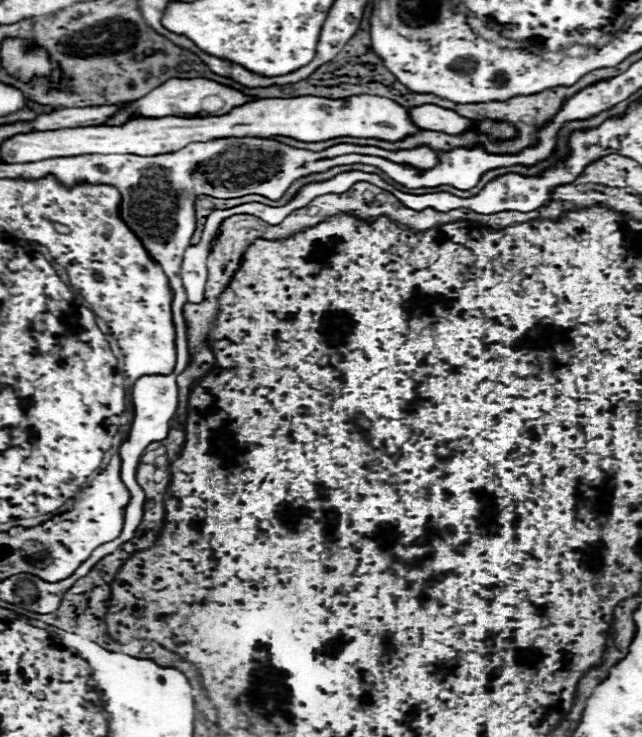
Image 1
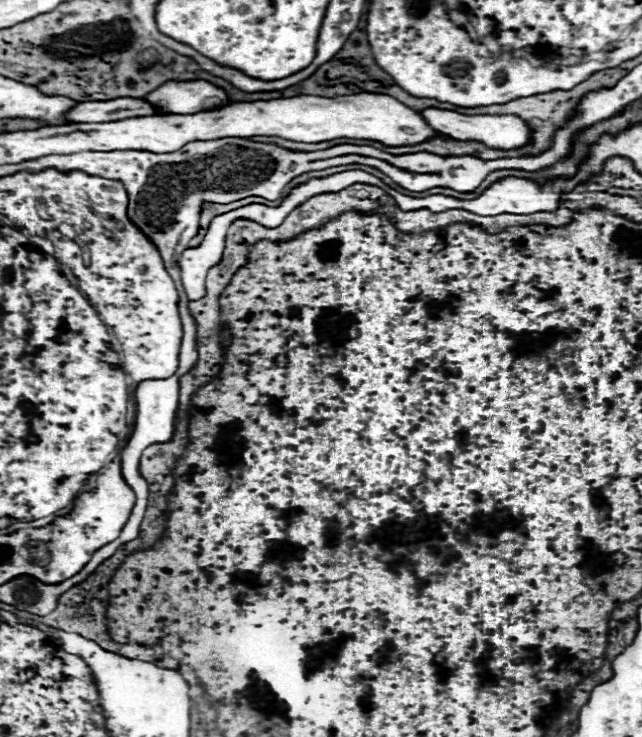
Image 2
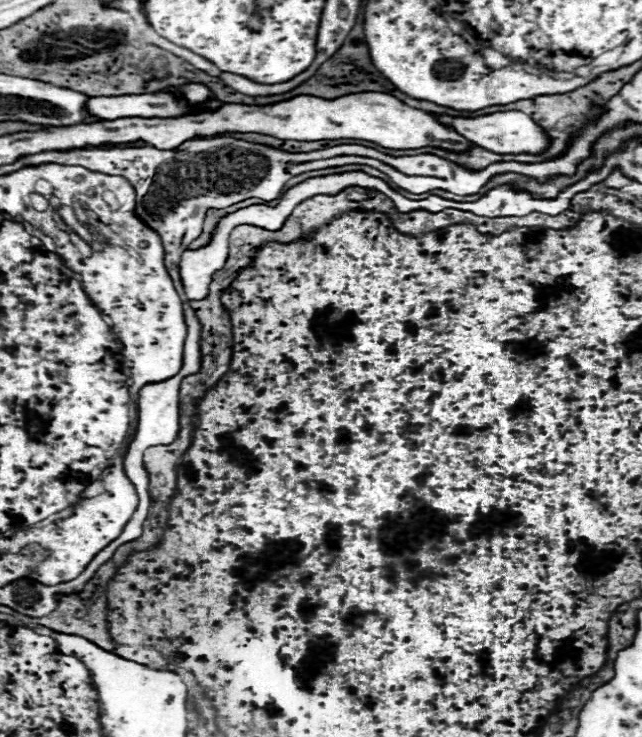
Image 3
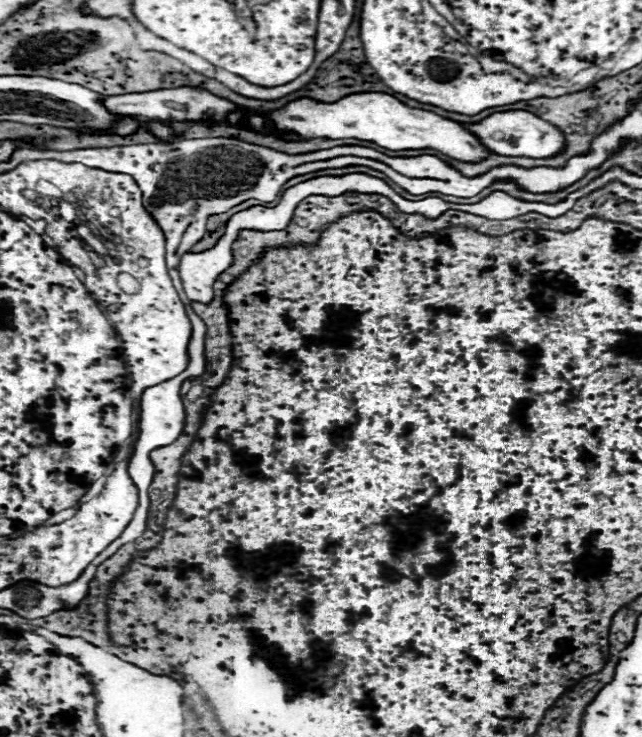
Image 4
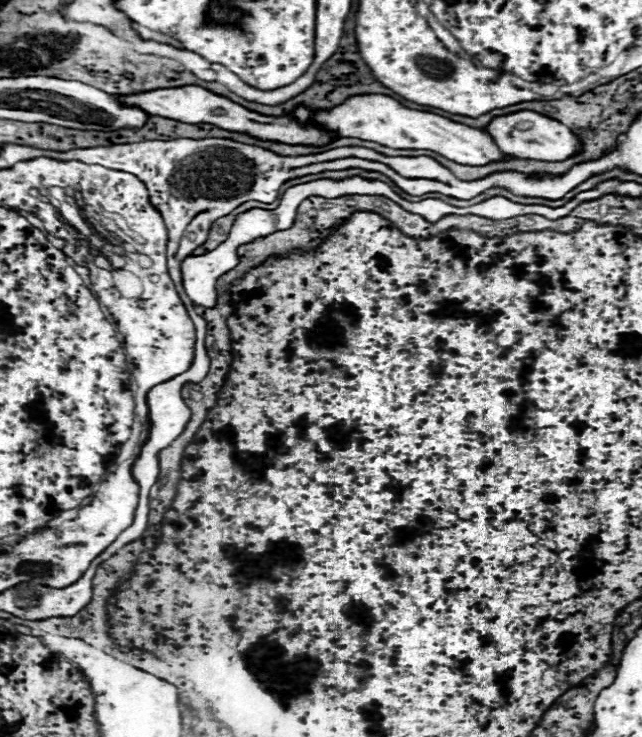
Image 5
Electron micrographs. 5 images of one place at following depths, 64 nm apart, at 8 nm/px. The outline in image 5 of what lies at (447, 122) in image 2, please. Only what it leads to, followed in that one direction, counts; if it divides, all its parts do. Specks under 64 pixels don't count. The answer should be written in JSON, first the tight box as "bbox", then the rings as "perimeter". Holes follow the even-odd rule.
{"bbox":[484,110,582,162],"perimeter":[[[522,110],[522,112],[508,114],[508,116],[498,116],[484,130],[494,138],[494,142],[498,144],[498,148],[504,154],[510,154],[514,158],[560,162],[560,160],[574,156],[574,152],[580,152],[580,148],[582,148],[582,142],[578,140],[578,136],[574,136],[570,132],[570,128],[566,128],[564,124],[558,124],[558,120],[550,120],[548,116],[542,116],[538,112]]]}

